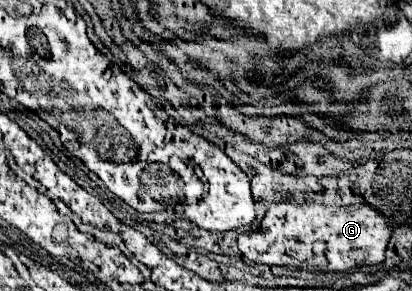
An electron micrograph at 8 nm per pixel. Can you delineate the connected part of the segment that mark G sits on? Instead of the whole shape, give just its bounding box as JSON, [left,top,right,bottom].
[239,204,393,272]

